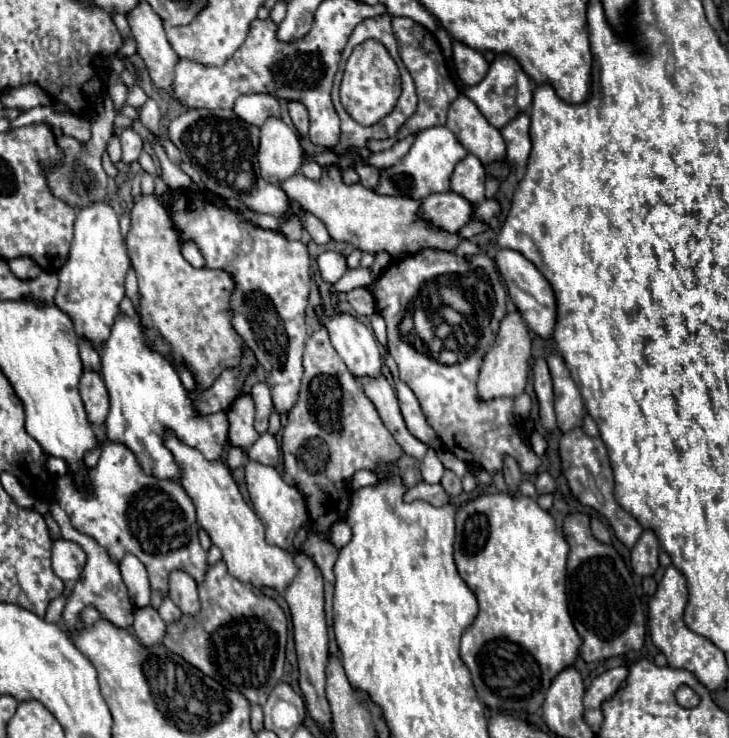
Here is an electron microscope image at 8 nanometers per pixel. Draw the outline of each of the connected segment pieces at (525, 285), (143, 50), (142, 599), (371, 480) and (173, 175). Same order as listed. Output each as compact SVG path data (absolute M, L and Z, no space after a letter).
M499 250L497 252L497 268L507 284L511 300L523 314L523 320L527 322L527 326L543 340L549 340L555 330L555 312L557 312L557 300L555 300L551 284L543 278L543 274L523 254L519 254L515 250Z
M143 2L129 14L129 26L137 42L137 54L143 58L153 84L173 92L173 74L179 56L175 56L163 32L161 18Z
M127 554L121 564L121 576L123 576L123 582L129 590L129 598L131 598L131 604L135 608L143 608L143 604L149 604L149 596L151 596L151 588L149 588L149 580L147 580L147 572L145 572L145 566L133 556L133 554Z
M359 470L353 478L351 478L351 488L357 490L357 488L363 488L363 486L375 486L379 484L379 476L371 470Z
M151 142L161 164L161 178L171 189L187 189L192 183L192 179L179 167L175 166L168 158L164 149Z

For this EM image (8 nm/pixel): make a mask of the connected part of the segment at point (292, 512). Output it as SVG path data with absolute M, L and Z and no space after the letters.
M257 462L245 464L245 482L247 482L247 490L249 490L253 510L257 512L257 516L265 524L267 542L275 544L279 548L285 548L285 550L293 548L293 540L295 540L299 528L307 520L305 500L299 494L299 490L289 486L287 482L283 482L281 474L273 466L263 466L263 464L257 464Z

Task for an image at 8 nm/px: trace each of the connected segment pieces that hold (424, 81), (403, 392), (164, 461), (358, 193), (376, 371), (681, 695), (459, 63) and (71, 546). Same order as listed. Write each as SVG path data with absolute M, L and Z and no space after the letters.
M395 18L395 36L397 36L397 44L399 44L399 56L405 64L405 68L409 70L409 74L415 82L415 88L417 88L417 96L419 96L419 106L417 106L415 116L411 116L395 134L397 140L402 140L405 136L418 133L419 130L445 124L447 110L453 104L453 100L459 96L459 90L449 76L445 58L441 54L441 48L437 44L435 36L427 28L423 28L421 24L417 24L411 18Z
M387 356L387 358L385 358L385 364L387 364L387 368L389 368L391 374L393 374L395 390L397 390L397 398L399 398L399 406L401 406L401 412L403 412L403 418L405 418L405 424L407 424L409 432L411 432L415 438L419 438L421 442L425 442L427 446L431 446L431 448L437 450L437 448L441 446L441 442L439 442L435 430L427 424L427 420L425 420L423 412L421 412L421 406L419 406L419 402L417 402L413 390L411 390L405 382L399 380L399 372L397 372L395 360L393 360L391 356Z
M125 314L117 316L113 330L111 330L111 338L105 342L105 346L101 350L101 374L103 374L103 382L111 396L111 410L105 420L105 442L117 442L117 444L123 444L125 448L129 448L135 454L135 458L139 460L139 466L143 468L143 472L147 472L149 476L155 476L159 480L175 480L175 482L181 480L181 468L175 462L171 450L165 446L167 430L171 430L183 444L197 448L207 460L219 460L223 456L225 444L227 444L227 430L229 430L227 414L215 412L215 414L205 416L205 414L195 412L189 392L181 384L181 378L179 378L177 370L173 368L173 364L169 364L161 354L145 348L141 326L135 320L127 318Z
M335 166L323 168L323 178L313 182L303 174L295 174L281 184L291 200L297 200L303 210L317 216L325 226L329 226L329 234L337 242L349 242L363 252L387 252L391 258L405 258L407 254L415 254L423 248L453 252L459 246L459 234L443 232L435 228L435 224L427 224L423 216L419 216L419 200L411 200L405 196L381 196L373 190L367 190L361 184L347 186L343 184L341 170Z
M323 310L321 322L327 326L331 344L355 378L379 378L383 374L379 344L365 324L341 312L323 316Z
M681 686L675 696L677 696L677 702L685 708L693 708L693 706L699 704L699 696L689 686Z
M457 40L453 42L453 60L455 60L457 74L465 86L479 84L489 70L487 60L477 50L467 48L463 42Z
M57 538L53 540L53 572L63 580L63 594L69 596L77 584L81 570L85 566L85 552L79 544Z

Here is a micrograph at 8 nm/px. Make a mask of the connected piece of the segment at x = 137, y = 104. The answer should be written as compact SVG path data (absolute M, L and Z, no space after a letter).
M139 86L129 88L129 102L127 102L129 106L133 106L135 110L139 110L145 104L145 100L147 100L147 94Z

